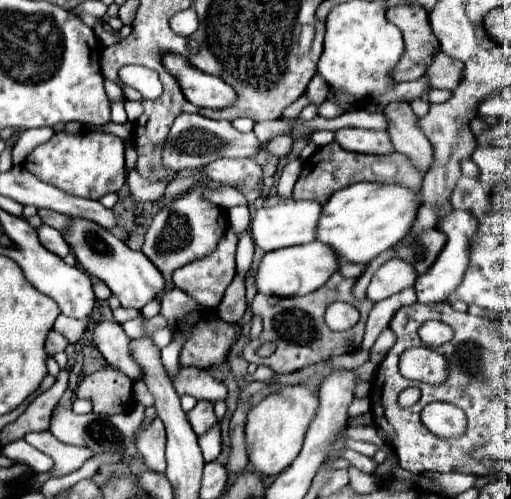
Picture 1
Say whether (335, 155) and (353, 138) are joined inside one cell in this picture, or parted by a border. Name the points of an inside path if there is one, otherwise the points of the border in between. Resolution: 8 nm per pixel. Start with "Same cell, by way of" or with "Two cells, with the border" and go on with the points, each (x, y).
Two cells, with the border (335, 140), (340, 144), (340, 147), (342, 147), (342, 149), (345, 149), (346, 151), (363, 153), (366, 155), (387, 155), (395, 152)

